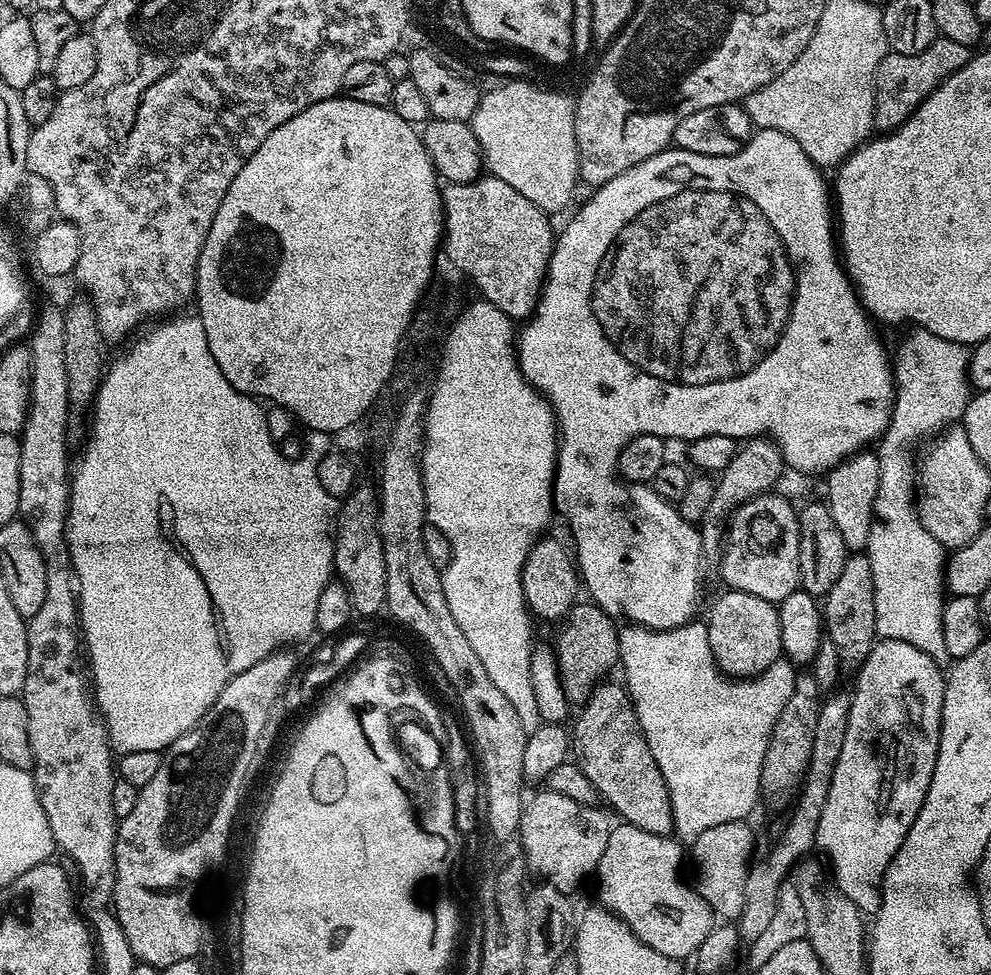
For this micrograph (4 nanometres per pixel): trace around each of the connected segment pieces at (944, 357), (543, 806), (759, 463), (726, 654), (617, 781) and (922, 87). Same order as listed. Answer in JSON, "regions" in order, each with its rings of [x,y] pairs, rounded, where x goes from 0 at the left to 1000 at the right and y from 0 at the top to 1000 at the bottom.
{"regions":[[[[932,336],[920,338],[921,343],[913,345],[902,365],[902,393],[904,406],[901,410],[900,427],[896,438],[888,449],[884,467],[887,472],[886,501],[882,507],[880,538],[874,569],[881,589],[882,630],[884,631],[884,652],[893,656],[918,658],[926,663],[938,676],[950,683],[962,680],[959,671],[955,671],[955,654],[951,654],[951,634],[955,618],[955,563],[953,559],[930,539],[924,526],[922,502],[926,496],[926,484],[918,478],[919,457],[931,447],[941,448],[955,438],[964,436],[973,427],[974,418],[981,407],[981,397],[977,393],[978,356],[963,351],[961,348],[949,347]]],[[[546,810],[537,822],[534,819],[528,826],[523,852],[532,889],[566,913],[578,913],[592,898],[596,899],[607,880],[607,872],[612,872],[616,852],[616,844],[603,830],[552,810]]],[[[760,448],[752,452],[738,471],[736,478],[726,485],[721,493],[719,513],[711,525],[711,529],[705,534],[704,545],[706,547],[706,560],[711,571],[726,571],[729,566],[729,559],[733,549],[733,538],[737,530],[748,517],[760,513],[768,507],[775,507],[787,492],[787,486],[792,483],[793,477],[790,472],[790,465],[783,458],[780,452],[772,448]]],[[[731,605],[718,629],[712,632],[712,639],[723,684],[740,695],[767,693],[788,672],[787,629],[784,621],[776,615],[761,613],[761,609]]],[[[626,699],[614,701],[602,702],[593,721],[584,727],[585,735],[575,747],[576,774],[585,792],[595,798],[602,817],[610,821],[629,844],[665,857],[678,857],[678,824],[672,798],[668,798],[668,790],[660,782],[633,705]]],[[[946,36],[934,51],[926,55],[906,55],[897,52],[890,59],[884,73],[884,112],[881,128],[889,136],[904,134],[915,125],[926,113],[930,104],[942,93],[957,78],[961,78],[979,61],[978,46],[971,43],[959,43],[959,39]]]]}

